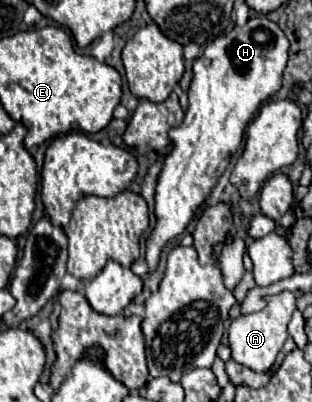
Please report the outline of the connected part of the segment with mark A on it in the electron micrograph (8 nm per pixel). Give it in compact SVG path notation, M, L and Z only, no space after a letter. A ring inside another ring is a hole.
M284 291L284 293L278 293L276 297L268 297L268 305L262 311L252 313L252 315L240 315L236 321L232 321L228 329L232 359L256 373L268 371L288 339L286 325L294 309L296 309L296 297L290 291Z

